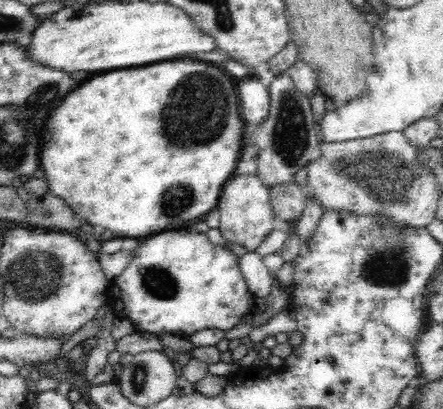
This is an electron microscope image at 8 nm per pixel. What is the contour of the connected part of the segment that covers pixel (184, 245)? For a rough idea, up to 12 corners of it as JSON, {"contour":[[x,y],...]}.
{"contour":[[138,240],[107,305],[136,330],[230,330],[255,308],[227,247]]}

